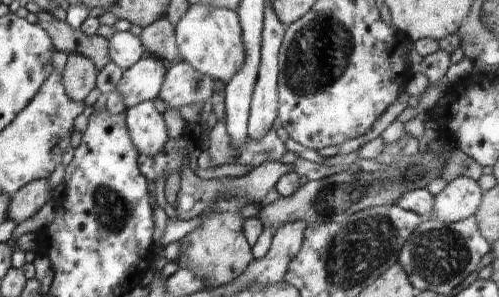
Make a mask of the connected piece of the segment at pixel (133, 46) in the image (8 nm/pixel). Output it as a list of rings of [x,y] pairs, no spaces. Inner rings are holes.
[[[132,29],[117,31],[115,35],[111,35],[108,43],[110,61],[113,61],[117,67],[121,67],[123,72],[136,65],[147,55],[139,37],[133,33]]]

